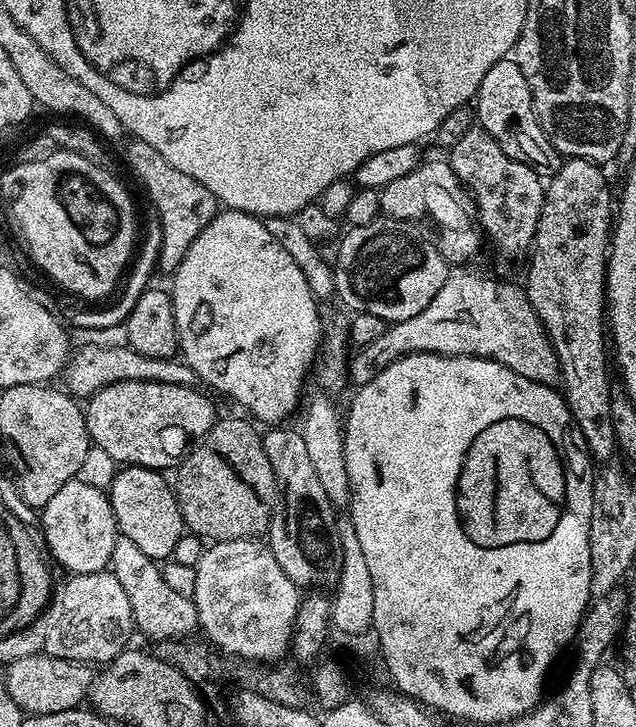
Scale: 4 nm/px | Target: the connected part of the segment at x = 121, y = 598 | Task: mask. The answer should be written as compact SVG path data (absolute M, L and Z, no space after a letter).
M110 570L82 572L67 578L69 580L52 594L56 604L56 624L52 624L52 632L48 632L48 648L52 648L54 658L103 666L129 647L128 639L134 633L130 598L126 598L122 582L118 582Z

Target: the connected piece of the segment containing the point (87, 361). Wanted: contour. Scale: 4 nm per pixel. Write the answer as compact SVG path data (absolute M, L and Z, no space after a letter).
M88 344L85 348L80 348L77 352L75 349L71 353L68 363L64 365L63 380L65 384L63 384L63 387L73 397L87 398L105 388L106 385L123 380L145 380L146 382L192 386L197 383L198 377L195 370L180 358L170 360L166 358L146 358L127 346L107 348L104 344Z

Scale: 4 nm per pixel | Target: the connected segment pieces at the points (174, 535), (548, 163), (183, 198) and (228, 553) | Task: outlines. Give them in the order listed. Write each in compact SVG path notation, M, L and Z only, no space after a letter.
M124 466L119 471L112 480L112 488L107 489L119 535L130 538L130 542L134 542L134 546L151 560L167 561L174 546L178 546L178 538L186 532L175 491L155 468Z
M505 58L494 62L494 66L486 70L486 78L482 78L474 97L474 120L479 127L486 130L486 134L490 134L490 138L494 138L494 142L498 142L498 146L502 146L502 150L506 150L506 154L510 154L510 158L535 168L541 174L551 174L559 170L562 163L560 151L553 146L538 122L532 105L530 82L526 82L526 74L522 74L515 58Z
M133 139L131 143L128 148L128 164L144 183L144 188L156 207L156 216L160 219L158 268L159 271L172 274L182 262L186 250L190 250L194 238L198 238L198 234L202 234L202 230L206 230L206 226L215 218L218 201L214 194L210 194L210 190L206 190L206 186L202 186L202 182L194 182L190 174L182 174L182 170L170 166L170 162L166 162L166 158L162 158L162 154L150 146L150 142Z
M261 539L222 540L209 545L195 567L195 594L202 632L231 657L272 664L291 649L299 587Z

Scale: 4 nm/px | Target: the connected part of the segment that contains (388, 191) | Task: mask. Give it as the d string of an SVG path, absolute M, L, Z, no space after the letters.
M432 160L429 164L428 161L422 162L410 170L410 174L394 178L394 182L390 182L387 188L379 189L380 211L394 220L411 220L427 226L436 248L449 265L464 266L479 250L482 241L476 205L464 183L454 174L451 164L440 160Z

